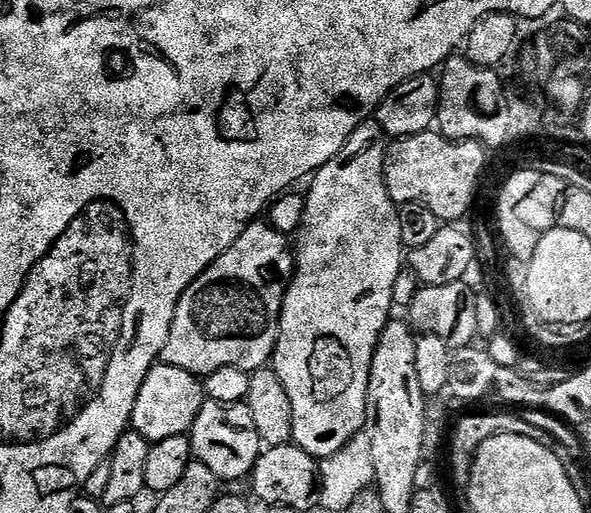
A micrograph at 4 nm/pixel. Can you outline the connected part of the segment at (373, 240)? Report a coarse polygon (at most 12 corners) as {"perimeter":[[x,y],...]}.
{"perimeter":[[363,122],[311,179],[270,366],[317,460],[369,421],[406,262]]}

